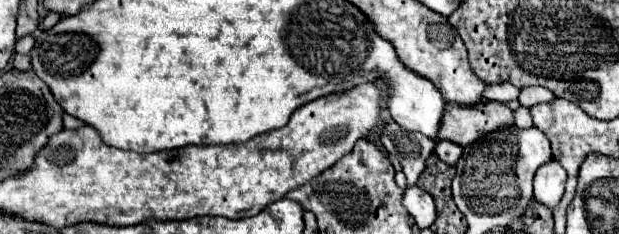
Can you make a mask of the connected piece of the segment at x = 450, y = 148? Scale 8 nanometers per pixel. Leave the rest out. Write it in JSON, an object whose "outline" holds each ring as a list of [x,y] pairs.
{"outline":[[[439,141],[437,147],[435,147],[435,153],[439,155],[441,161],[445,161],[449,165],[455,165],[457,159],[459,159],[459,155],[463,153],[463,147],[457,145],[457,143],[453,143],[453,141]]]}

